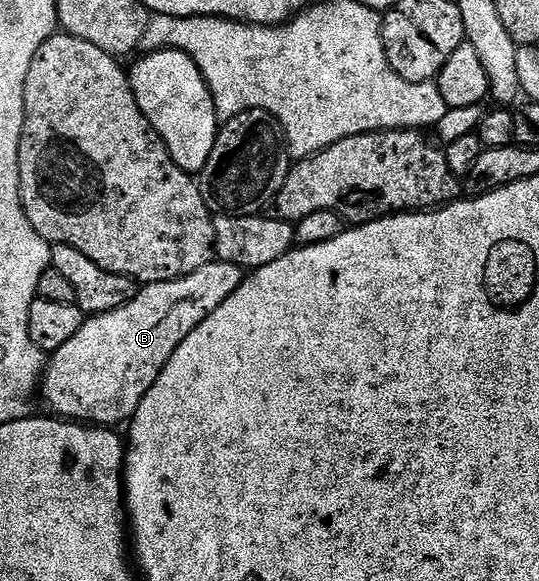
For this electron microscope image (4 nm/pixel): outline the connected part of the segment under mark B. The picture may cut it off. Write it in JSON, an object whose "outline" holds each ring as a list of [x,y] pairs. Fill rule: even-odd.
{"outline":[[[210,261],[200,271],[192,271],[192,275],[184,275],[180,279],[172,279],[164,283],[142,285],[138,293],[128,303],[116,307],[116,311],[99,313],[91,316],[60,347],[49,354],[48,364],[42,374],[40,393],[50,404],[49,412],[62,419],[73,419],[78,423],[93,423],[98,427],[118,427],[118,424],[129,422],[140,407],[140,399],[148,395],[152,383],[160,379],[160,371],[172,359],[176,347],[228,299],[240,287],[244,280],[244,270],[236,263]]]}

